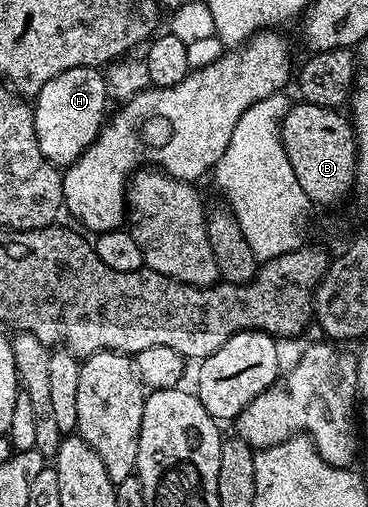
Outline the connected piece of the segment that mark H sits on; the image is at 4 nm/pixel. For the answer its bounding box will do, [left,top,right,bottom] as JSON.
[33,66,107,167]

